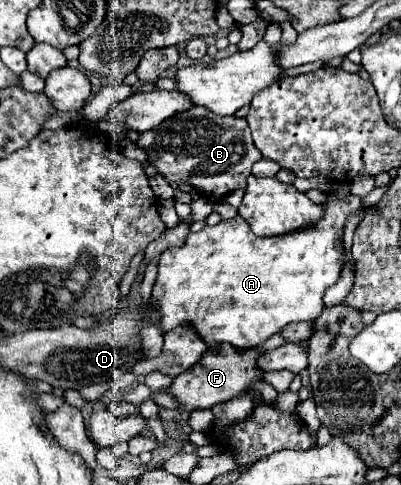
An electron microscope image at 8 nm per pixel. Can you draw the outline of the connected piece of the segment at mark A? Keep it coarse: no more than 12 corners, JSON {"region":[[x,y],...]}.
{"region":[[235,216],[159,256],[163,334],[257,350],[315,320],[345,218],[259,238]]}

